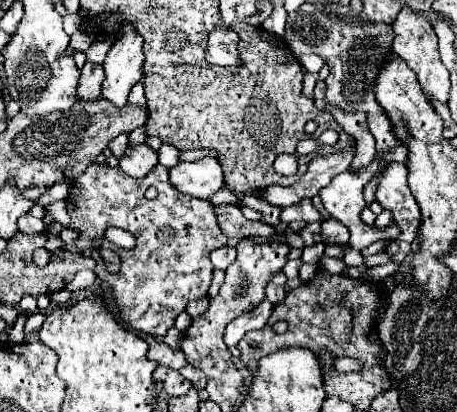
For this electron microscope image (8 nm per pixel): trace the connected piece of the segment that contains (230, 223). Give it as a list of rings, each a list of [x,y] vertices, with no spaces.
[[[236,204],[214,206],[214,214],[216,214],[216,220],[218,220],[222,232],[234,240],[244,240],[250,236],[266,238],[266,236],[276,234],[276,230],[272,226],[268,226],[266,222],[252,222],[252,220],[244,218],[244,214],[240,212],[240,208]]]

